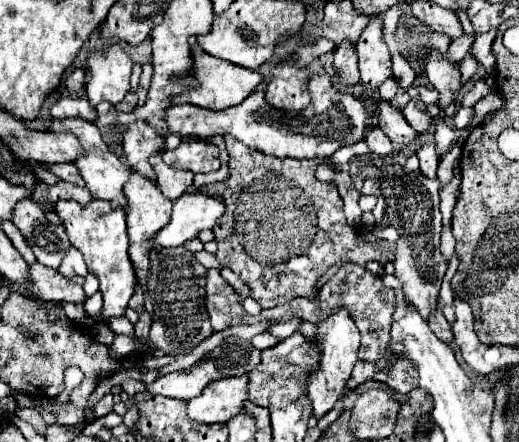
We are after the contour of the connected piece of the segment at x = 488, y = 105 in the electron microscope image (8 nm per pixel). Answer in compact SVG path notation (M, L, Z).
M493 91L484 97L481 101L475 104L473 107L474 115L471 118L471 121L468 124L468 127L465 129L467 131L472 125L479 125L484 120L484 118L493 113L494 111L500 109L503 105L503 98L501 94L497 91Z

